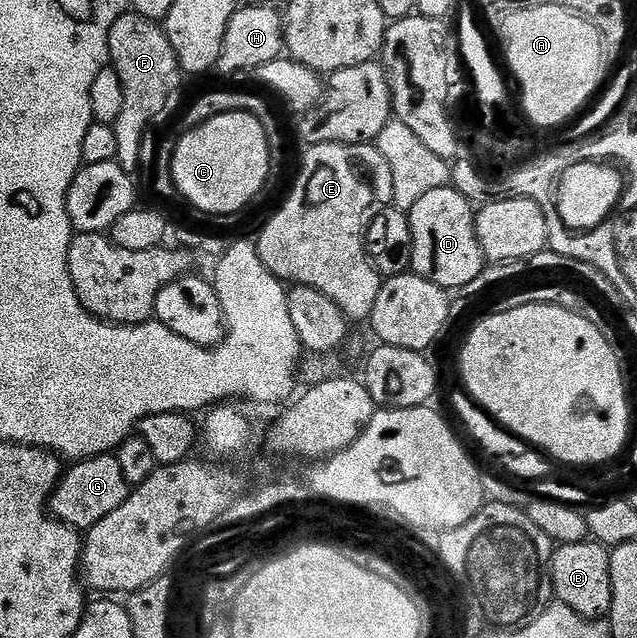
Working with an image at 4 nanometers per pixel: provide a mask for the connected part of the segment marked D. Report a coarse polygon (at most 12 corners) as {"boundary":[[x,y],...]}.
{"boundary":[[452,185],[407,214],[412,274],[453,293],[485,271],[475,207]]}

